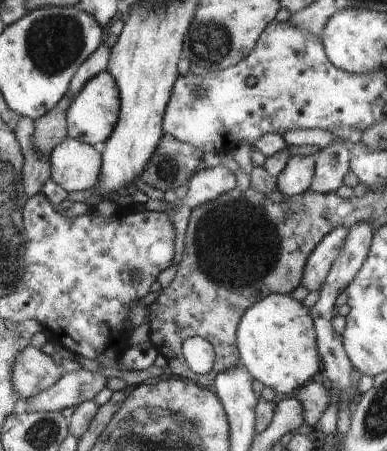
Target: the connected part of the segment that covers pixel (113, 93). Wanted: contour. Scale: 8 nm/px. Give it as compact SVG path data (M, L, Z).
M109 71L100 72L83 85L66 110L68 137L100 148L112 135L119 113L120 90L117 83Z

